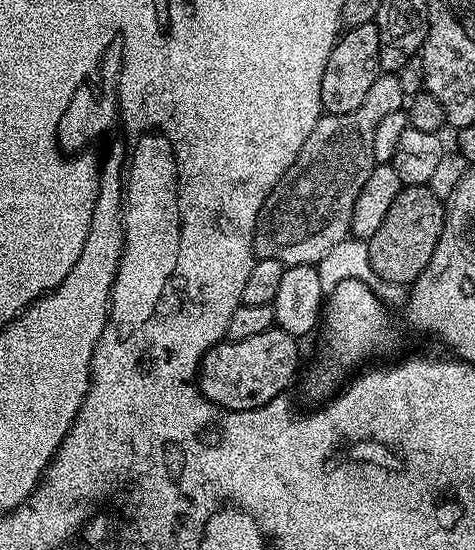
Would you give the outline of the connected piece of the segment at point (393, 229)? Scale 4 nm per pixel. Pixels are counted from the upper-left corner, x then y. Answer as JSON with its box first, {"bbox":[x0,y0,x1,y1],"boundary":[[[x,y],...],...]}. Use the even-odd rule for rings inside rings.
{"bbox":[367,184,444,285],"boundary":[[[429,184],[402,187],[395,202],[391,202],[391,210],[387,210],[379,230],[375,230],[373,237],[367,241],[374,277],[389,284],[412,285],[419,274],[427,270],[427,262],[431,262],[431,254],[435,254],[435,246],[443,234],[444,225],[444,203]]]}

